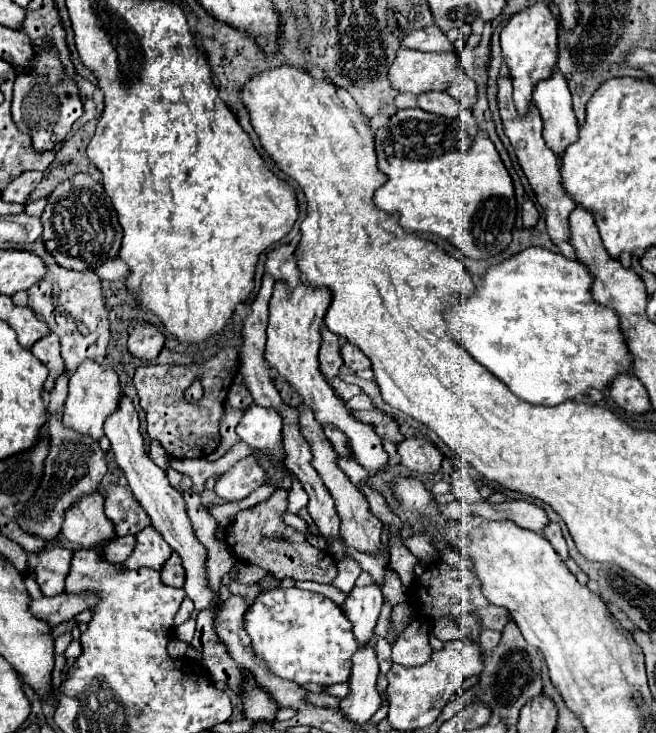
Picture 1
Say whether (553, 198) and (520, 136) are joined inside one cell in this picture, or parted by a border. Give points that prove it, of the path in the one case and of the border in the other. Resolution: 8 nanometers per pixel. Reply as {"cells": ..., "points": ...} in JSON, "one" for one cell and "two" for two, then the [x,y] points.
{"cells":"one","points":[[527,136]]}

